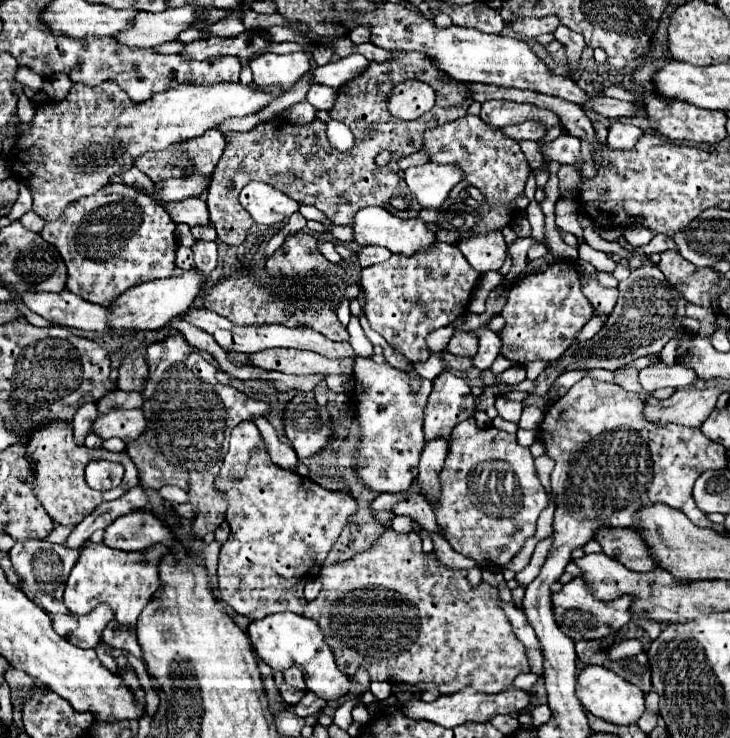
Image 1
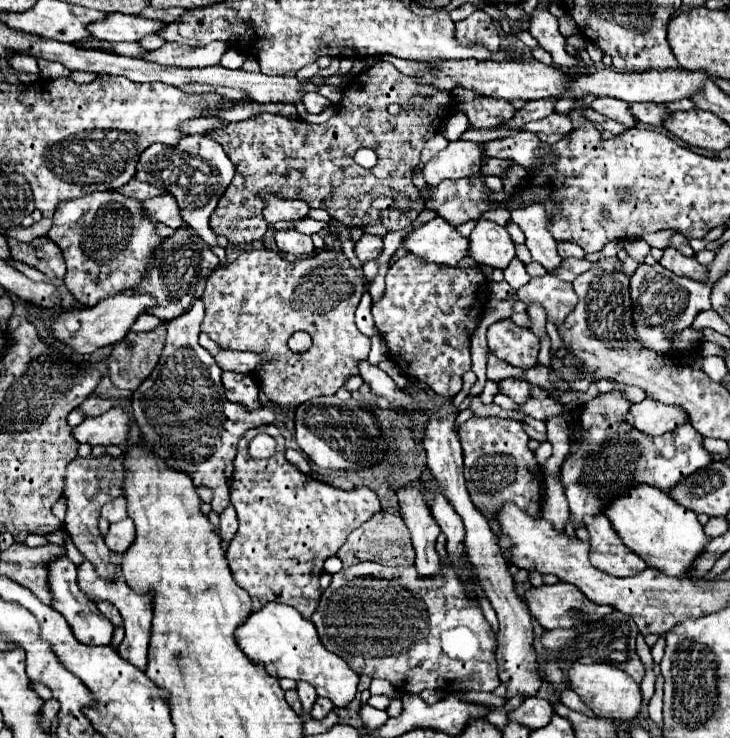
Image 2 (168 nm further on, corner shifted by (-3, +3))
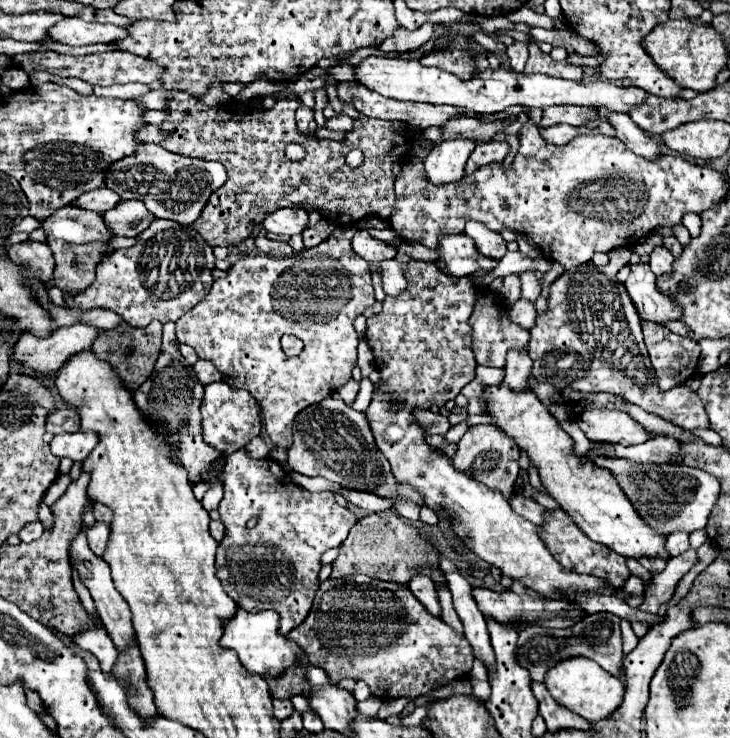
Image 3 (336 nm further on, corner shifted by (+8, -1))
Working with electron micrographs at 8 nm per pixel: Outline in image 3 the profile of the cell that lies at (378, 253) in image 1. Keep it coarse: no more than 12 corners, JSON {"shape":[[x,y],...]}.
{"shape":[[353,236],[353,252],[367,262],[393,258],[395,246],[369,236]]}

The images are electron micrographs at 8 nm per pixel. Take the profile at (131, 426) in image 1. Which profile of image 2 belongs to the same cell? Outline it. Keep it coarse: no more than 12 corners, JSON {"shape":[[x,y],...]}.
{"shape":[[110,408],[74,426],[80,444],[126,446],[128,414]]}

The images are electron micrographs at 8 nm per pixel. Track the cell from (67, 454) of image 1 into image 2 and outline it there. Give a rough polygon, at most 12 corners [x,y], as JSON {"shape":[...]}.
{"shape":[[122,458],[68,464],[64,530],[112,580],[100,508],[122,494]]}

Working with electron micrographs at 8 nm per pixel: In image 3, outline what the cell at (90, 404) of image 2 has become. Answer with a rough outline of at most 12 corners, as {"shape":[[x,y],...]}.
{"shape":[[73,408],[49,414],[47,432],[65,434],[81,428]]}

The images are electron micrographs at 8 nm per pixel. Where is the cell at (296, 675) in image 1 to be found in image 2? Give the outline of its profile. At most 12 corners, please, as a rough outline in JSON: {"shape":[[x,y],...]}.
{"shape":[[298,682],[302,710],[308,714],[318,698],[316,690],[306,682]]}

